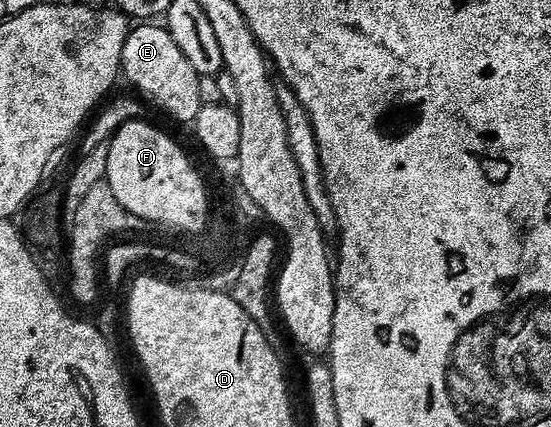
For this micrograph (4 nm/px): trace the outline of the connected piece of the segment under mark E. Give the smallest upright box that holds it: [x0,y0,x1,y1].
[121,21,203,125]

